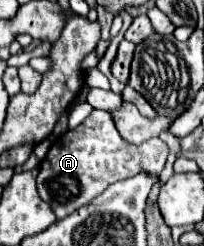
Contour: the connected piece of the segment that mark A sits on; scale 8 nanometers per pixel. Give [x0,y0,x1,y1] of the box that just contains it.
[37,109,169,219]

